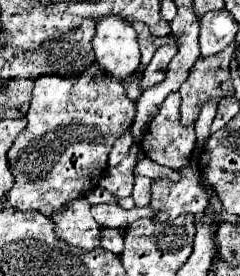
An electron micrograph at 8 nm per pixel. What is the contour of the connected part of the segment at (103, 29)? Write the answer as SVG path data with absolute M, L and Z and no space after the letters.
M104 16L96 22L96 34L92 38L96 62L104 72L118 80L132 76L140 64L140 50L136 30L122 16Z

